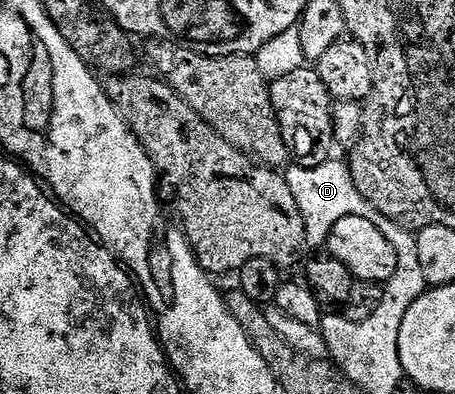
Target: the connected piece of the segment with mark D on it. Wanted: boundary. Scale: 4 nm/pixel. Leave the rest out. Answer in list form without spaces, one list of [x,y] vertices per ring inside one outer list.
[[[327,159],[314,167],[303,167],[301,164],[296,163],[289,166],[284,174],[292,195],[296,198],[296,203],[300,206],[300,211],[305,217],[307,248],[323,248],[327,244],[329,231],[338,219],[350,215],[364,217],[374,223],[380,234],[387,239],[390,247],[394,249],[396,269],[391,279],[398,279],[398,277],[416,273],[418,275],[416,283],[425,289],[427,288],[428,284],[420,266],[420,255],[417,252],[417,236],[409,228],[402,227],[398,222],[394,222],[391,218],[384,216],[363,197],[360,191],[356,189],[355,182],[352,181],[349,166],[343,160],[340,162]]]

